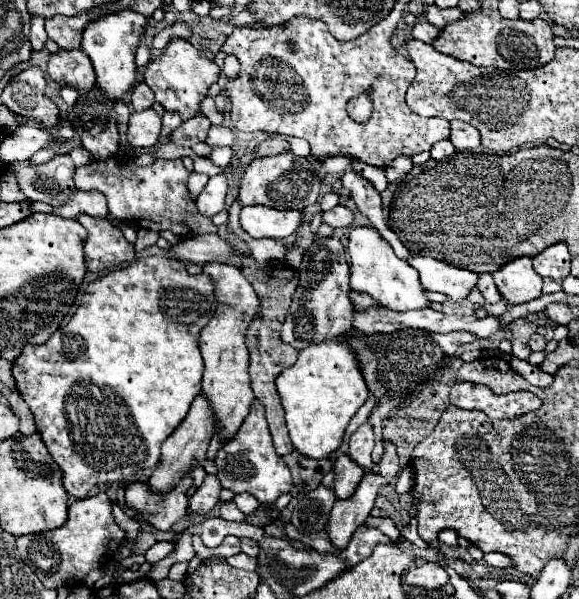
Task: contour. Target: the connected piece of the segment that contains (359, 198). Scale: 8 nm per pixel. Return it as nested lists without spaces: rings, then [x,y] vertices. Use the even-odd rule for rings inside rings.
[[[347,170],[341,178],[343,188],[351,192],[351,198],[357,204],[357,210],[369,218],[369,222],[379,230],[379,234],[389,242],[389,244],[397,244],[399,238],[389,230],[383,214],[381,214],[381,196],[379,192],[357,172]]]

